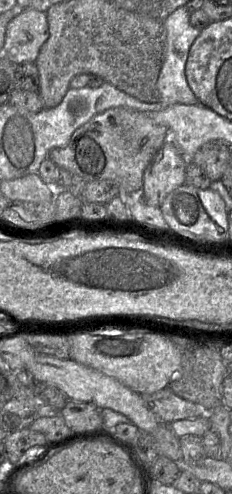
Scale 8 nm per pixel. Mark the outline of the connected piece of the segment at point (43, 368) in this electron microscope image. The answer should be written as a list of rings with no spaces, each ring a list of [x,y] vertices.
[[[36,354],[33,364],[26,370],[36,382],[54,385],[70,401],[92,403],[100,409],[111,409],[126,416],[140,431],[153,433],[160,425],[158,419],[146,406],[141,394],[132,391],[116,379],[72,359]]]

